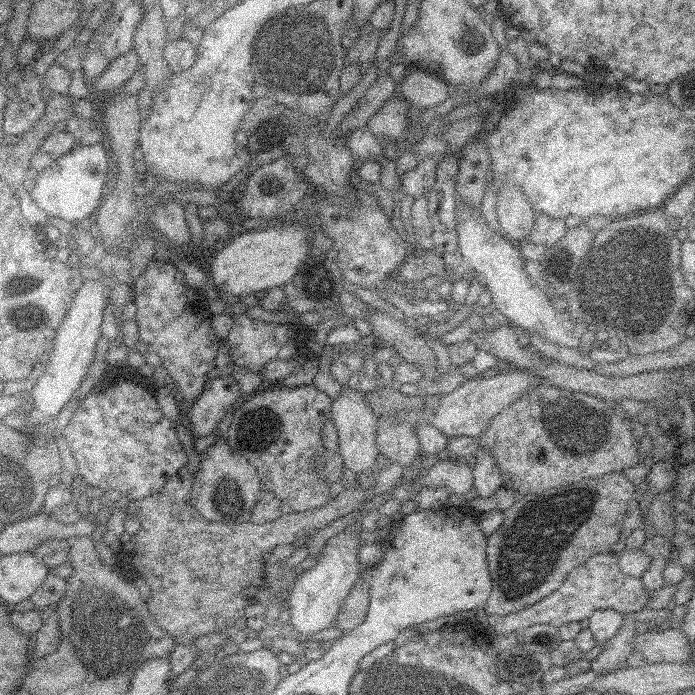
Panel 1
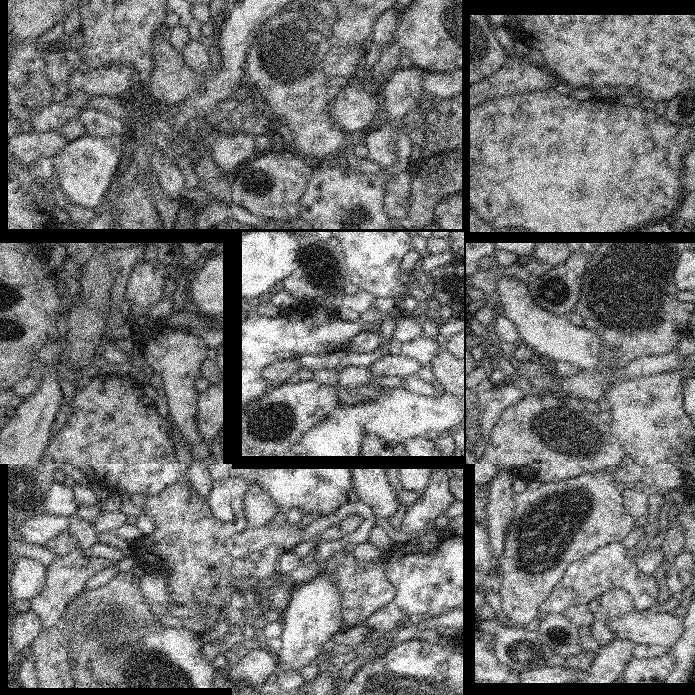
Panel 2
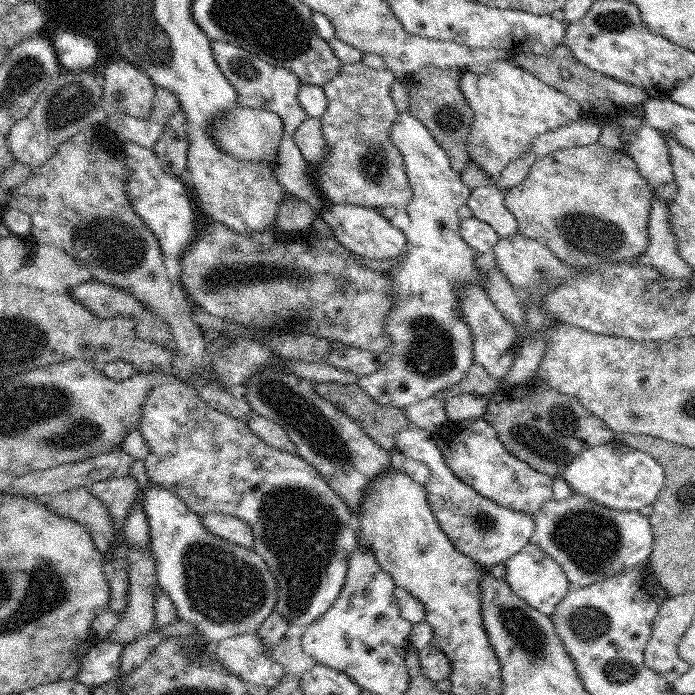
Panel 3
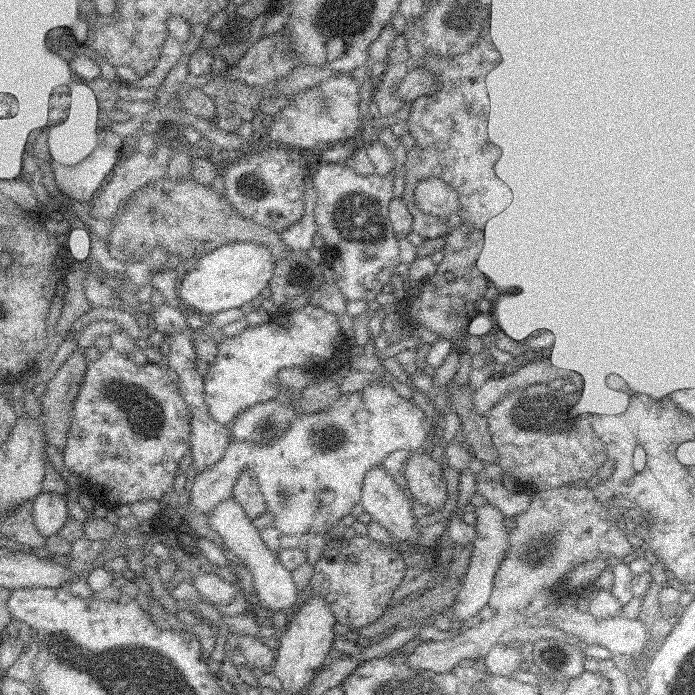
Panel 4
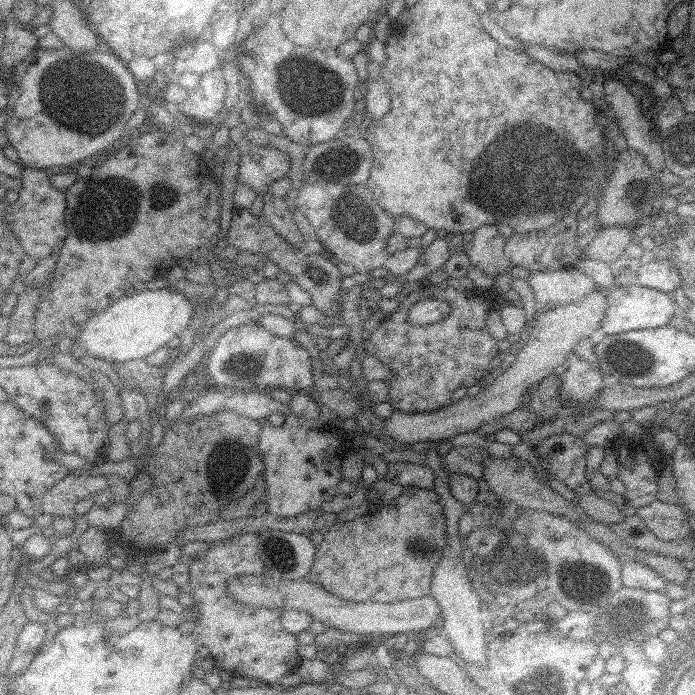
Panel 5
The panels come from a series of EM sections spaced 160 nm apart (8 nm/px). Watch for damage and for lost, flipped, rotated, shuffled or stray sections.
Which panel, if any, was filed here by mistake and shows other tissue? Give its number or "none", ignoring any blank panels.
3

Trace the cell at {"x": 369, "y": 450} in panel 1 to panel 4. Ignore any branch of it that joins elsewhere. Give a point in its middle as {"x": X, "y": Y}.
{"x": 387, "y": 504}

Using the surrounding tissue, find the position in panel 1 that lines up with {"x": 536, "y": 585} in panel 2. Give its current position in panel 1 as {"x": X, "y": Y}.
{"x": 525, "y": 597}

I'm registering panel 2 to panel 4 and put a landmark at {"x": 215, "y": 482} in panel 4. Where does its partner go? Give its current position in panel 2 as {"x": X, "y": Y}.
{"x": 222, "y": 474}

